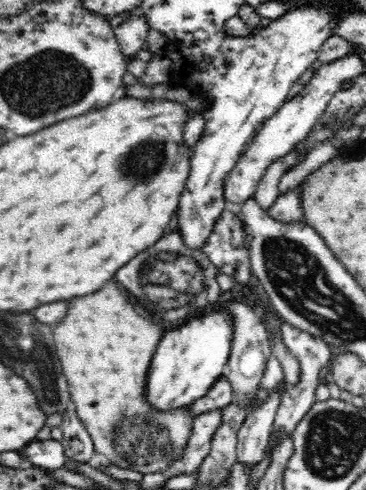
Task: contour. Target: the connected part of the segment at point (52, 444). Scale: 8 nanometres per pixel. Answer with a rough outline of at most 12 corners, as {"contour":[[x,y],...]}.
{"contour":[[31,441],[19,455],[45,471],[63,468],[59,441]]}

